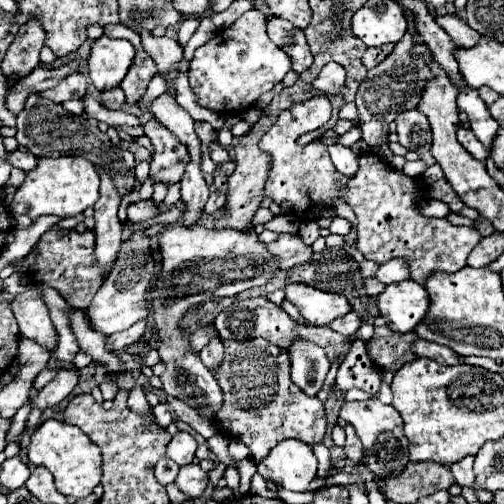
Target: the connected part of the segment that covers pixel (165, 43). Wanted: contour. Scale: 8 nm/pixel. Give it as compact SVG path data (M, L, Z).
M140 30L140 38L142 38L142 46L144 50L152 56L152 60L156 62L158 66L158 72L162 72L168 80L168 92L172 96L176 96L174 88L172 88L172 80L178 76L178 72L170 70L170 66L174 66L178 60L182 60L182 46L176 42L176 38L168 38L168 36L162 36L162 38L156 38L150 30Z

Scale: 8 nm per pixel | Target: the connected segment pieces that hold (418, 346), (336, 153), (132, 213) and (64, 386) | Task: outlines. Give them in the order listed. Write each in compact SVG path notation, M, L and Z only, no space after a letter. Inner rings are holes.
M420 338L412 344L412 350L416 352L416 356L420 356L420 358L432 358L432 360L436 360L440 364L458 364L460 362L458 354L454 354L450 348L434 344L434 342L420 340Z
M332 144L328 146L328 152L338 172L342 172L344 176L354 176L358 172L358 156L350 148L344 148L342 144Z
M144 200L144 202L134 202L128 206L128 220L130 222L142 222L142 220L150 220L158 214L158 208L154 206L152 200Z
M62 368L56 378L44 386L44 390L38 394L38 398L34 398L34 408L40 408L40 410L46 410L50 406L56 406L60 404L72 390L74 386L78 384L78 378L80 378L80 370L66 370Z

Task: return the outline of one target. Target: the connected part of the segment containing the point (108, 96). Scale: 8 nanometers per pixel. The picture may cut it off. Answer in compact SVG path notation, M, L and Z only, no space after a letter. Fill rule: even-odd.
M116 86L116 88L108 88L108 90L102 90L100 96L102 96L102 104L104 104L106 108L114 108L114 110L122 110L122 104L126 102L124 92L122 92L120 86Z

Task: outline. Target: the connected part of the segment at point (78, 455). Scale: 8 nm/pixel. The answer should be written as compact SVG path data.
M46 420L40 428L34 430L28 446L28 462L46 466L54 476L56 490L64 496L86 498L102 480L100 448L90 442L90 438L78 426L68 426L58 420Z

